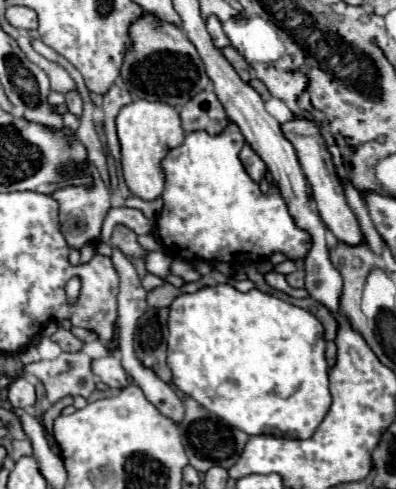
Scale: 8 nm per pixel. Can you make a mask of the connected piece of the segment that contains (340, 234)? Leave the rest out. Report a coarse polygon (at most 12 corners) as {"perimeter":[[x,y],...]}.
{"perimeter":[[310,120],[282,124],[326,228],[364,244],[332,158]]}

